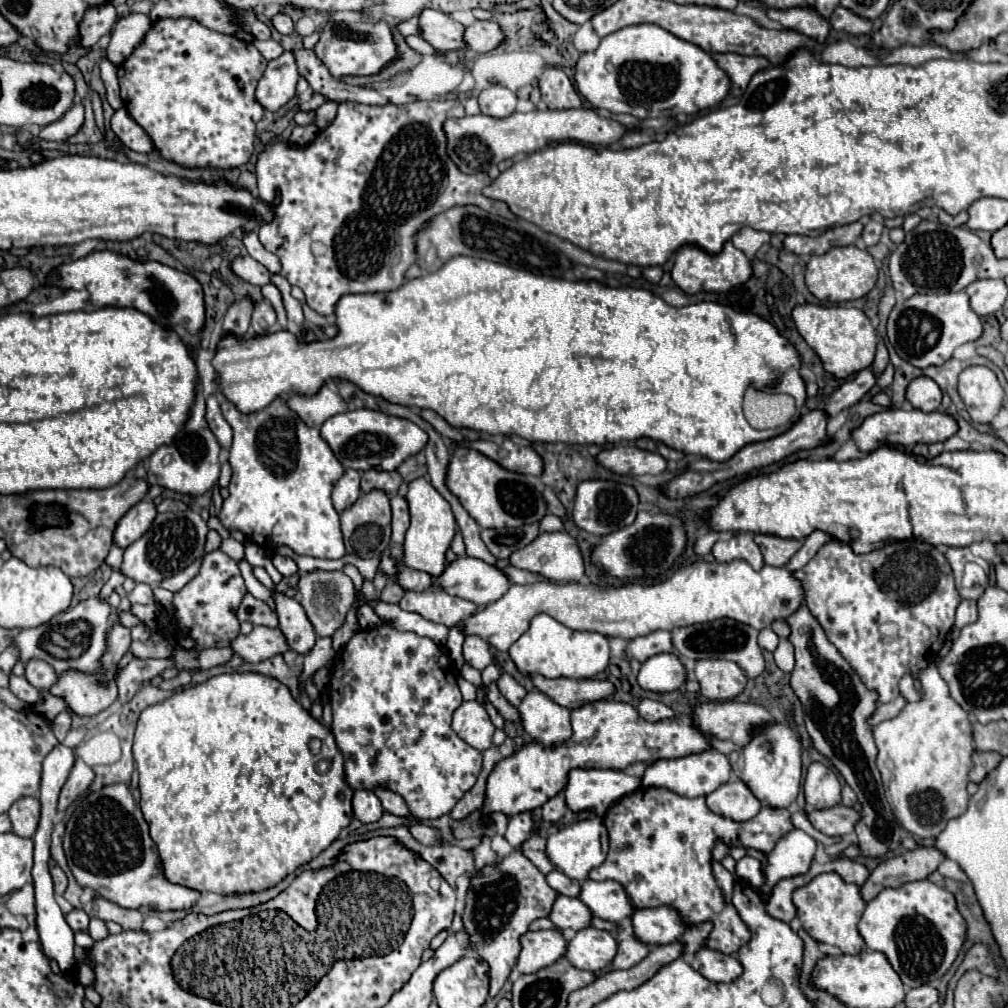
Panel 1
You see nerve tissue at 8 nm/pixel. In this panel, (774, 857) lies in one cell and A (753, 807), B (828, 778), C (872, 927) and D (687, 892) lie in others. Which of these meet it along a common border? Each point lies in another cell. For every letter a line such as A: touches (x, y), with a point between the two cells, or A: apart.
A: apart
B: apart
C: apart
D: touches (779, 840)

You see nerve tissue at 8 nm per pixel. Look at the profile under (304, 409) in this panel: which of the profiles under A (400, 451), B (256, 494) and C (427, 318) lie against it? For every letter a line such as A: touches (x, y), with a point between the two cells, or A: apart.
A: touches (332, 416)
B: touches (298, 416)
C: touches (308, 395)

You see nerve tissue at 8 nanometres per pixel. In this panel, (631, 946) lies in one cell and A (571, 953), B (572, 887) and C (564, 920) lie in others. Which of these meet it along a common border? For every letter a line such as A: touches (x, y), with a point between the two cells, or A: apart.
A: touches (613, 956)
B: apart
C: apart

